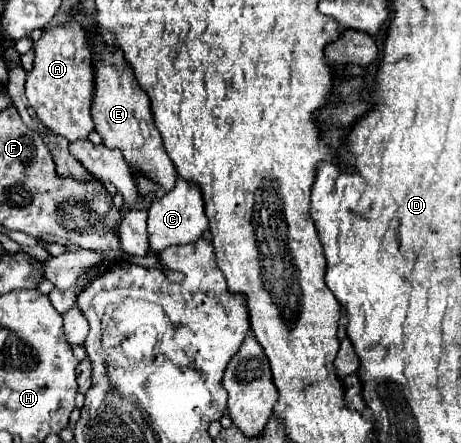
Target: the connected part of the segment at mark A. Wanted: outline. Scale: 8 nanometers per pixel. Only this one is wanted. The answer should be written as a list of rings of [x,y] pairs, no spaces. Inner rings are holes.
[[[68,21],[60,27],[50,27],[34,43],[36,59],[34,69],[26,79],[26,97],[34,107],[40,123],[68,141],[88,139],[94,131],[90,117],[92,93],[94,93],[94,69],[92,51],[86,43],[86,33],[78,21]]]

